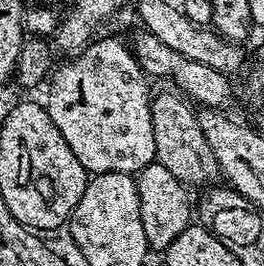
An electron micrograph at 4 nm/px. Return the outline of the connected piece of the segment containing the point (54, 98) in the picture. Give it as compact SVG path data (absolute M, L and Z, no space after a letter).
M96 38L86 49L79 55L68 58L67 63L60 62L54 68L53 74L50 76L49 84L51 88L47 91L47 99L45 98L45 106L49 117L53 117L53 125L57 125L57 129L61 129L61 137L65 137L65 142L69 144L69 149L73 149L73 157L77 157L77 161L81 161L81 165L91 175L100 175L101 173L125 173L126 175L135 175L143 167L147 167L150 163L156 162L153 139L153 117L150 116L151 101L153 98L153 90L147 82L149 76L140 63L135 59L130 46L126 42L123 43L119 39L102 39Z

